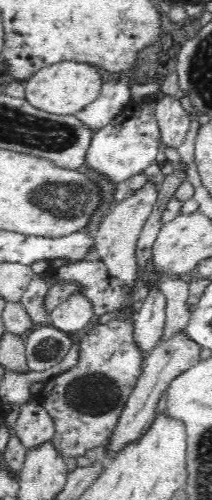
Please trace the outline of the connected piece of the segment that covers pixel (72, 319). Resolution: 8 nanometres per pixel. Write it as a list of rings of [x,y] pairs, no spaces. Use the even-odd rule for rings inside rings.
[[[82,294],[71,295],[58,303],[48,314],[48,323],[68,334],[75,335],[92,319],[91,306]]]

